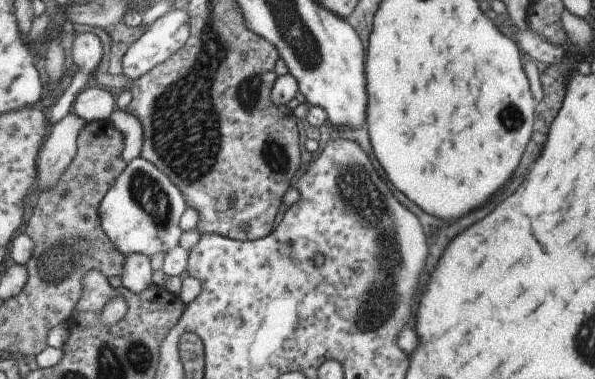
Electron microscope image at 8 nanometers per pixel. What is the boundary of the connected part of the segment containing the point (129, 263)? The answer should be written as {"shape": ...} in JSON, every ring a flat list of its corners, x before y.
{"shape":[[130,254,127,256,123,272,120,277,123,286,139,294,154,285,152,263,146,254]]}

